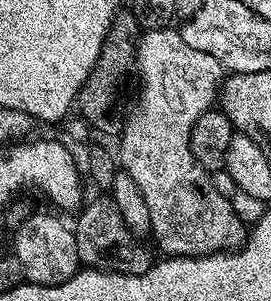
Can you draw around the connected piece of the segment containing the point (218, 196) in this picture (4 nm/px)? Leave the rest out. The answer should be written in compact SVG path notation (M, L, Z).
M169 27L149 29L142 34L141 40L141 71L144 72L145 91L141 97L140 106L137 106L136 114L129 120L129 128L125 134L125 145L119 149L119 163L124 171L135 180L135 185L139 185L139 190L143 193L143 201L147 201L147 213L151 213L149 231L151 235L157 238L158 244L156 243L156 246L158 248L161 246L165 250L164 254L169 257L178 255L211 255L214 251L236 249L245 241L247 234L246 224L242 223L241 218L235 213L231 200L223 197L223 193L219 193L219 189L215 189L212 174L203 170L191 153L191 129L195 129L195 121L199 121L199 117L203 117L203 113L210 110L219 99L219 92L223 82L221 62L215 57L211 57L211 53L199 53L199 49L191 49L191 45L187 45L187 41L183 41L181 32L177 29L170 29Z

